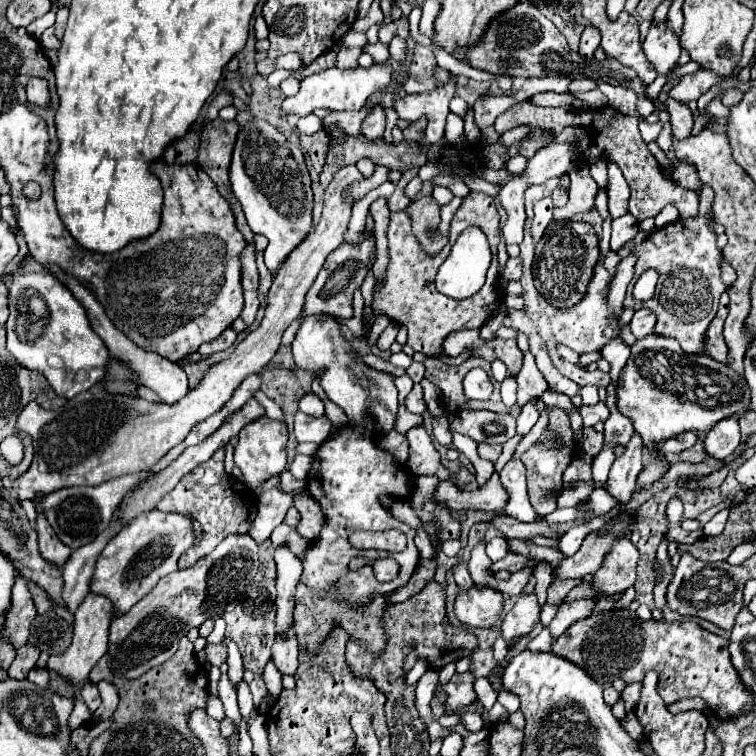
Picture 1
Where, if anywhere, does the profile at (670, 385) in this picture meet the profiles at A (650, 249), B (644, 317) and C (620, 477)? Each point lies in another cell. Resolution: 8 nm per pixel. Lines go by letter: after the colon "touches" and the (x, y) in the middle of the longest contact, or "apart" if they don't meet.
A: touches (678, 343)
B: touches (646, 336)
C: touches (641, 439)

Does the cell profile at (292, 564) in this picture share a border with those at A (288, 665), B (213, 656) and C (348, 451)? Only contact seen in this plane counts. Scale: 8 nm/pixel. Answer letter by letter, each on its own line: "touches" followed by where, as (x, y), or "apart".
A: touches (285, 629)
B: apart
C: touches (302, 567)

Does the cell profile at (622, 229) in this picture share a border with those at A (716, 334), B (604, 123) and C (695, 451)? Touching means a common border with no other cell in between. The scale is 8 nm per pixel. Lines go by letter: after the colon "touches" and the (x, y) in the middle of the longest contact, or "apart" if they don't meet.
A: apart
B: touches (633, 216)
C: apart

